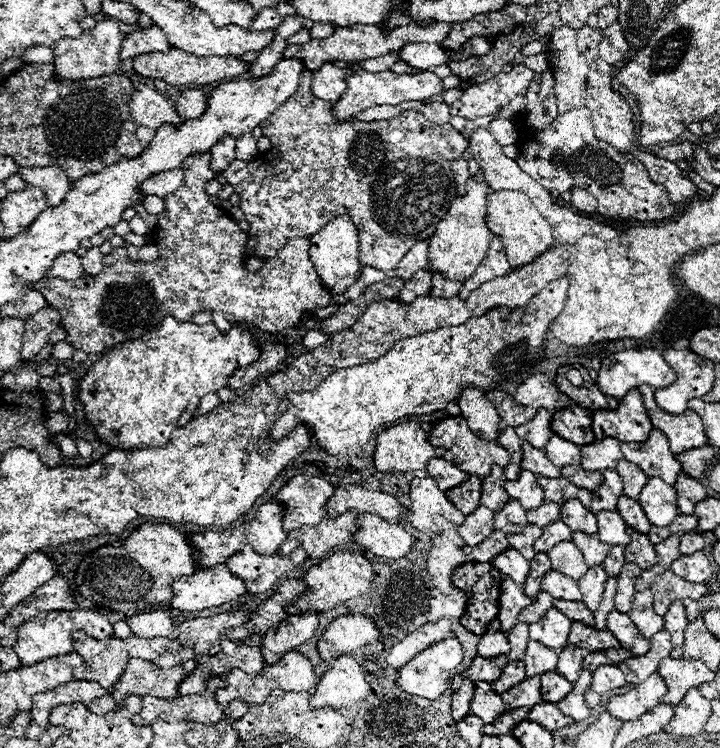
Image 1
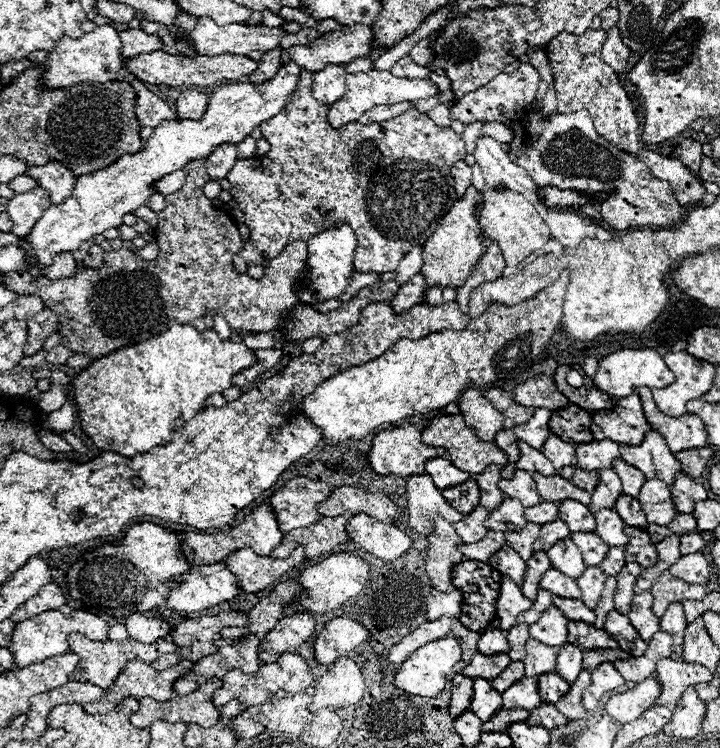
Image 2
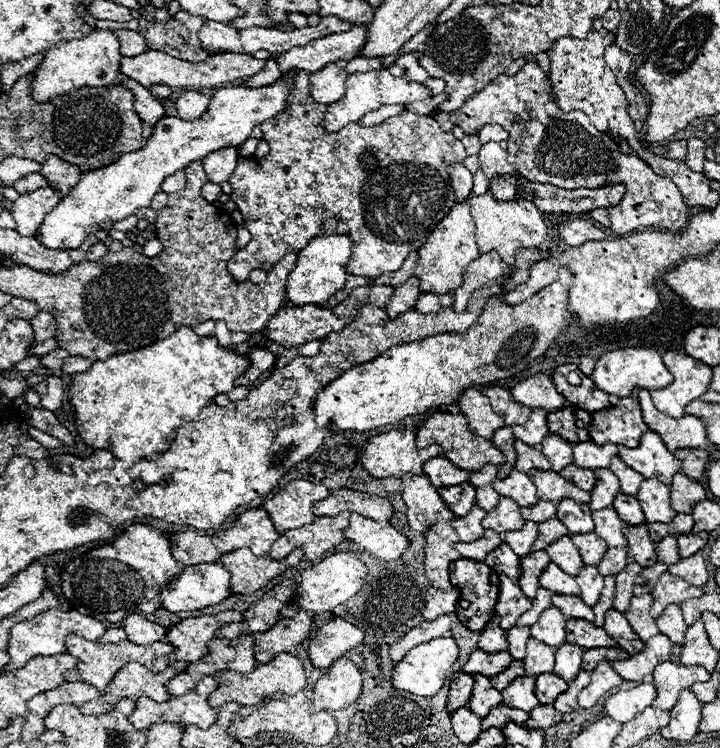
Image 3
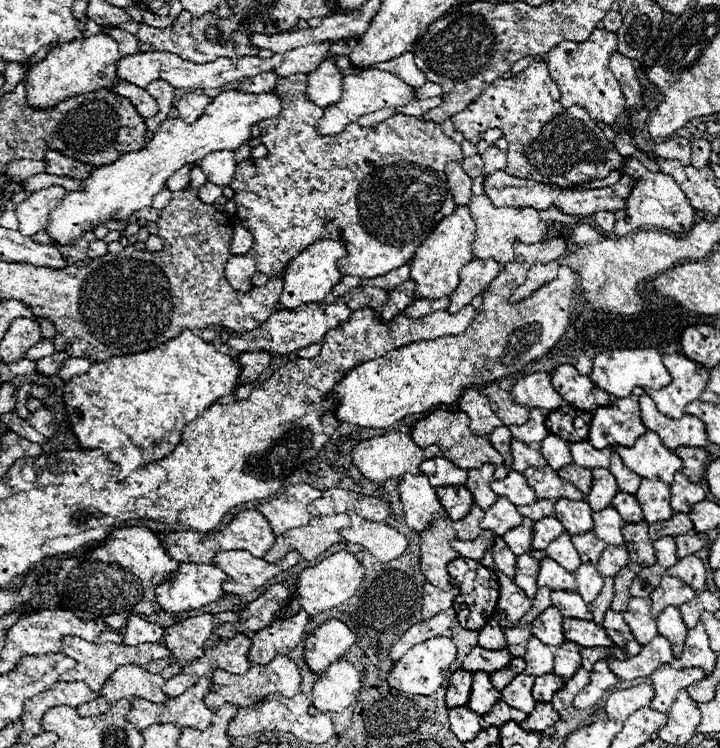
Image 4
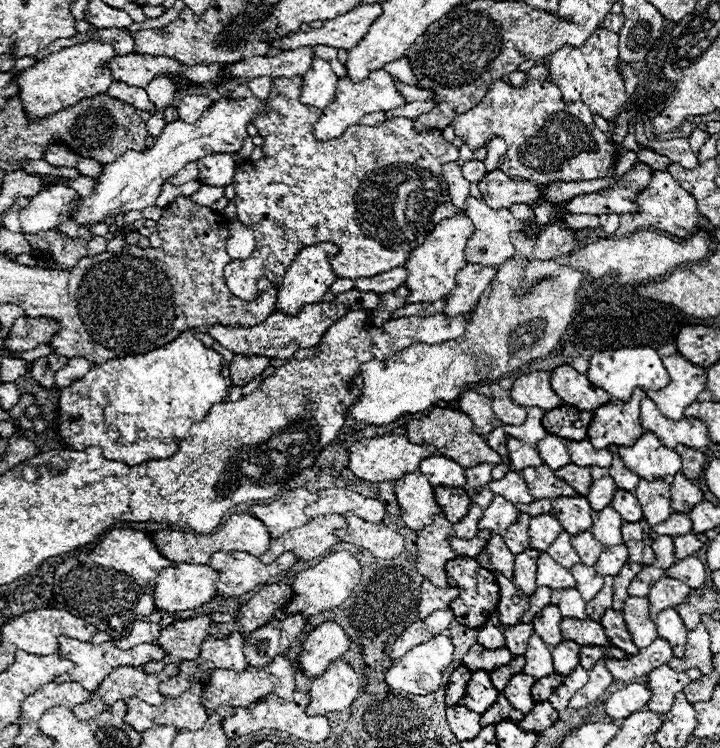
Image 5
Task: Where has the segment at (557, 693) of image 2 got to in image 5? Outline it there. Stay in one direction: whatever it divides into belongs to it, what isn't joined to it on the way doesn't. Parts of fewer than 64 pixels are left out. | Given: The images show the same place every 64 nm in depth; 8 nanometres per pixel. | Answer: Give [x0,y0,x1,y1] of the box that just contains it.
[532,674,562,702]

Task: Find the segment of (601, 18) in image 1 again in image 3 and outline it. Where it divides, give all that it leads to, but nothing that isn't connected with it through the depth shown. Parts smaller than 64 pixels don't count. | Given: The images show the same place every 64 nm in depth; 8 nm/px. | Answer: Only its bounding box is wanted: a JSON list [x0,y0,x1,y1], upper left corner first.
[602,10,620,32]

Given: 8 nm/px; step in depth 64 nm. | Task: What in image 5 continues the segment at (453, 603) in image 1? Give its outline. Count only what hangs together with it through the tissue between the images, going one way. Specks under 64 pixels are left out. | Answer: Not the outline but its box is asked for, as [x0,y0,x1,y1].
[418,580,458,616]

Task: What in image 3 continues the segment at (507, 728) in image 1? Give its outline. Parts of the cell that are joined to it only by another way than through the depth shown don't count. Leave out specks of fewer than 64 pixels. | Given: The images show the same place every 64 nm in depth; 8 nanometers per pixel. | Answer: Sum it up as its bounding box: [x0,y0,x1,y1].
[480,704,528,730]

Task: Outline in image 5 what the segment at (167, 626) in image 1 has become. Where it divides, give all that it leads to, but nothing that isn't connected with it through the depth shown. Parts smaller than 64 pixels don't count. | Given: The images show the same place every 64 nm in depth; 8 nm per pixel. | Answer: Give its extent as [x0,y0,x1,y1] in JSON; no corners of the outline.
[118,620,162,650]

